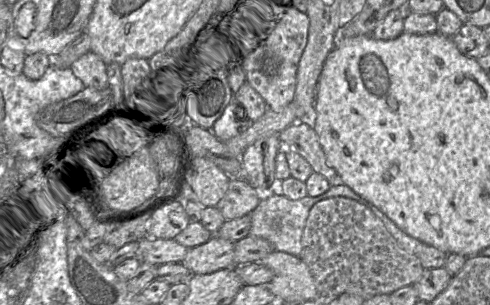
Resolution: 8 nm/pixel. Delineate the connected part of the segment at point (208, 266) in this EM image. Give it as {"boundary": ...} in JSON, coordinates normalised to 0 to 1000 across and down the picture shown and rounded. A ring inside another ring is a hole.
{"boundary":[[[445,774],[384,813],[369,859],[390,898],[422,898],[478,872],[478,797]]]}

